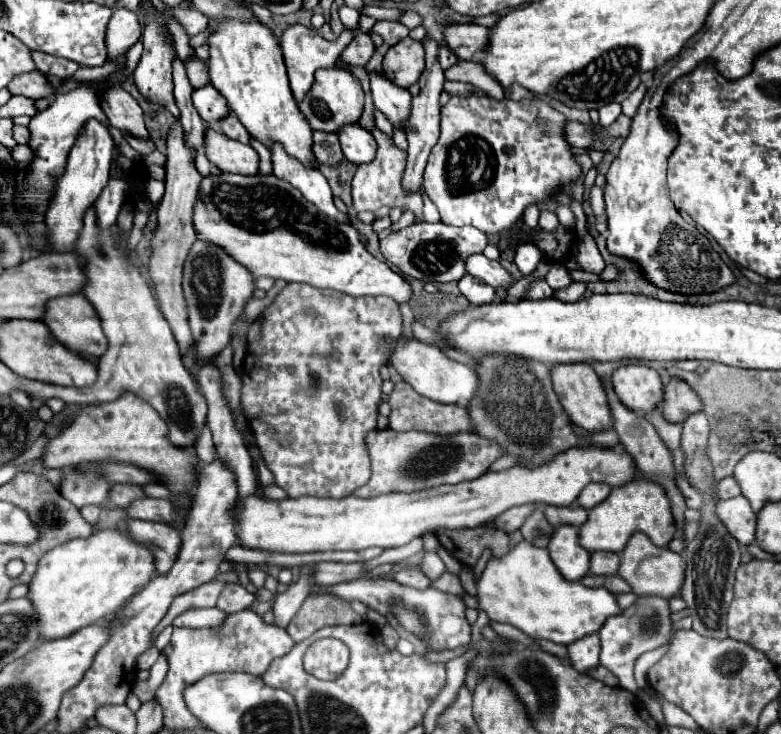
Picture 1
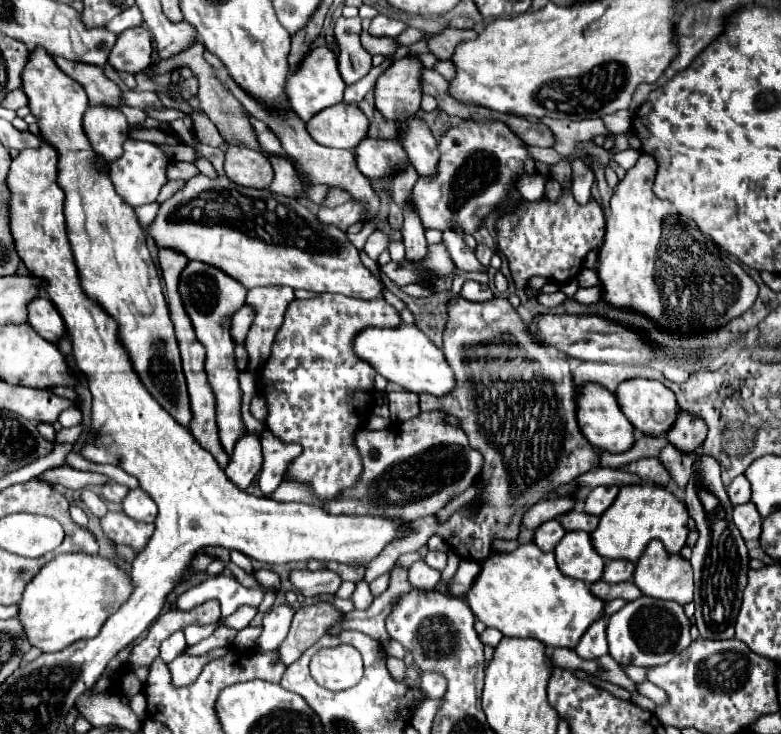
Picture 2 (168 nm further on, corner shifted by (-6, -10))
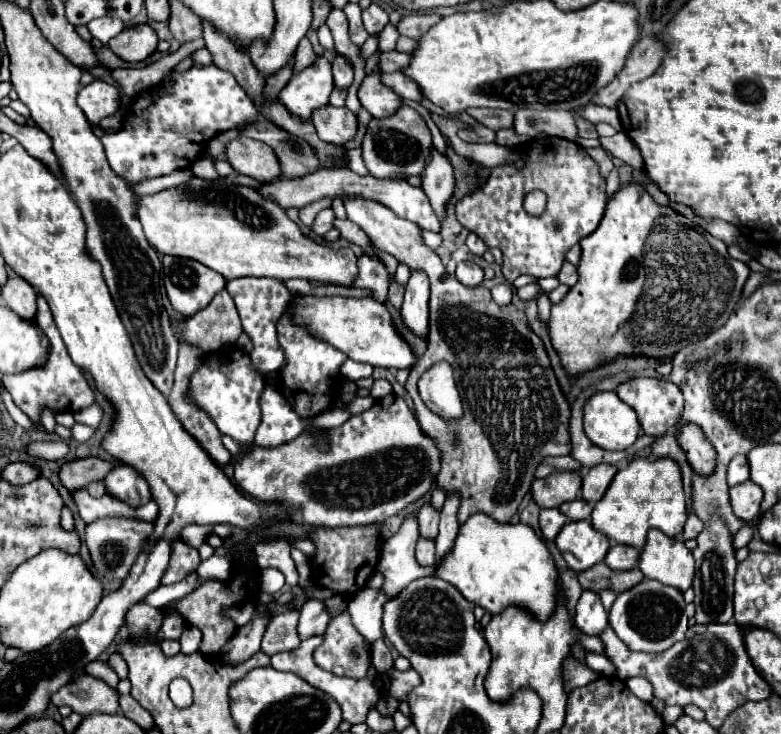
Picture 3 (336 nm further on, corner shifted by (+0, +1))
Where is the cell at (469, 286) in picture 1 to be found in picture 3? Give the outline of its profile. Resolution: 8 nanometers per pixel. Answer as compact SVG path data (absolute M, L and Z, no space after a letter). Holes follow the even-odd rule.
M460 262L456 268L456 278L466 286L478 286L484 280L484 270L474 262Z

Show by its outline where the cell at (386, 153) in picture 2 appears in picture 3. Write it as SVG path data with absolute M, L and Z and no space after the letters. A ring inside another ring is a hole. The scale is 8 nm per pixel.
M402 104L390 118L372 118L362 140L362 154L368 172L376 178L408 178L422 176L432 150L432 134L424 118L412 108Z

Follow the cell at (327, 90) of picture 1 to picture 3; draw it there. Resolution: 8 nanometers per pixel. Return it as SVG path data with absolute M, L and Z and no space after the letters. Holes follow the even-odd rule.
M326 104L324 108L320 108L320 112L314 112L312 124L316 126L320 140L336 146L344 146L346 142L350 142L358 130L356 116L346 106L336 108L332 104Z

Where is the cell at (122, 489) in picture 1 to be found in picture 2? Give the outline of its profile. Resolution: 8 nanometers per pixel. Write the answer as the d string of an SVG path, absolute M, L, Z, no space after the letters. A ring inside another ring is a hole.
M110 483L110 487L102 487L102 499L110 503L122 503L124 497L128 495L128 489L118 483Z

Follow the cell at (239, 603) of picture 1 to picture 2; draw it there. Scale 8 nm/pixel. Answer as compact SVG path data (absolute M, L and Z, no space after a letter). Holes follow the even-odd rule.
M218 575L208 577L202 583L192 585L188 591L184 591L178 597L178 609L188 611L208 599L218 599L222 607L222 617L228 617L244 605L258 609L258 605L262 603L262 595L264 589L246 589L234 577Z

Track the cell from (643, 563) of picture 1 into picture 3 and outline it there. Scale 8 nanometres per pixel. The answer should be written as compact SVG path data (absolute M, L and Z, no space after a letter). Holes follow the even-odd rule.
M660 530L648 532L648 542L640 552L638 568L646 578L658 580L686 592L694 580L694 556L682 538L670 538Z

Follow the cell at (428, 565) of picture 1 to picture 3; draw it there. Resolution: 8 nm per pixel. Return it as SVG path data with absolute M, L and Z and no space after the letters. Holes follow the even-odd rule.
M426 502L426 504L420 508L418 520L420 520L420 534L422 534L422 536L432 536L432 538L436 538L440 512L438 512L430 502Z

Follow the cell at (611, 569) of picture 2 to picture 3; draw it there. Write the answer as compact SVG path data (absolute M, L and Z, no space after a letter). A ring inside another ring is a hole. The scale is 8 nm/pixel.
M614 546L608 550L606 564L614 570L632 570L638 564L640 552L632 546Z

